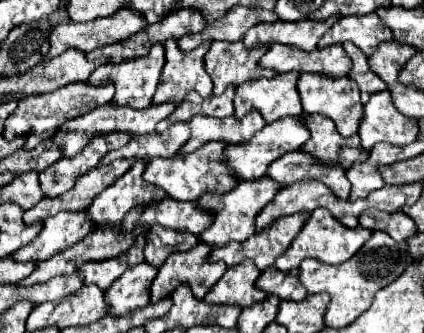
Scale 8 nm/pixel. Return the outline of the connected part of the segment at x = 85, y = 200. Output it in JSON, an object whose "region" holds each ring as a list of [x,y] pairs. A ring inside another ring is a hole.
{"region":[[[98,164],[88,174],[80,176],[76,180],[74,188],[70,192],[66,192],[66,196],[58,196],[54,200],[46,198],[46,200],[38,202],[34,208],[30,208],[24,214],[24,220],[28,224],[32,224],[38,218],[46,218],[46,216],[52,216],[58,212],[86,210],[92,204],[94,196],[98,196],[112,182],[114,182],[114,164]]]}

